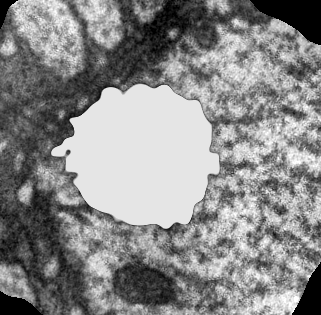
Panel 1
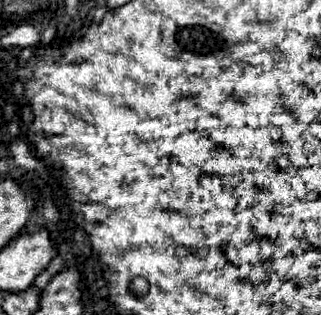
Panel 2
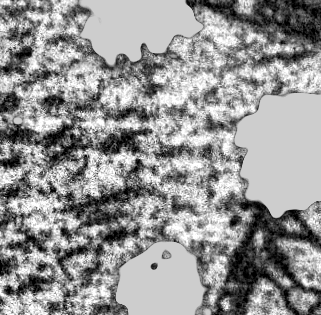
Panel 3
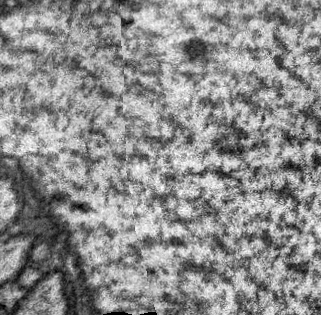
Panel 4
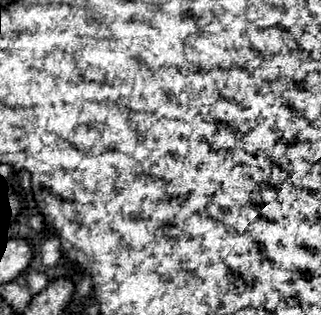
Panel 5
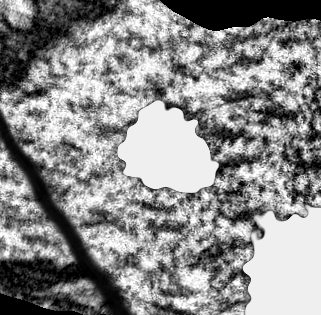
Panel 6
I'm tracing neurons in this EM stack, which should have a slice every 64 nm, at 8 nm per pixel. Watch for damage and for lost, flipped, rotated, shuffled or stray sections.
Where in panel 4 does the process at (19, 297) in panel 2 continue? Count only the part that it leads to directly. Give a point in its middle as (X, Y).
(10, 294)

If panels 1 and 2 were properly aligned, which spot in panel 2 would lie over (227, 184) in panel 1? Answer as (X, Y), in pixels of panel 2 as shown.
(235, 167)

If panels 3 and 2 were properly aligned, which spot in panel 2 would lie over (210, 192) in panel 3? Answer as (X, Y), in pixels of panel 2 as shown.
(108, 189)

